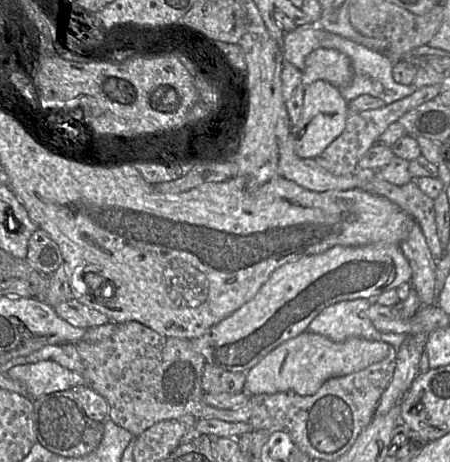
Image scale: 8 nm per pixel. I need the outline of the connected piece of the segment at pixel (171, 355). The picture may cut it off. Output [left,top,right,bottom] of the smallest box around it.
[76,321,250,437]

